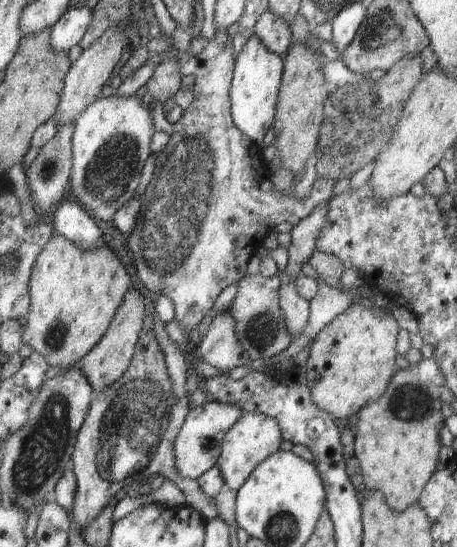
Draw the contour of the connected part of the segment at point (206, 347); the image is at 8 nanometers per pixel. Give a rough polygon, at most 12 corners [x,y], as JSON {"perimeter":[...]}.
{"perimeter":[[227,311],[201,340],[199,357],[227,374],[251,361]]}

